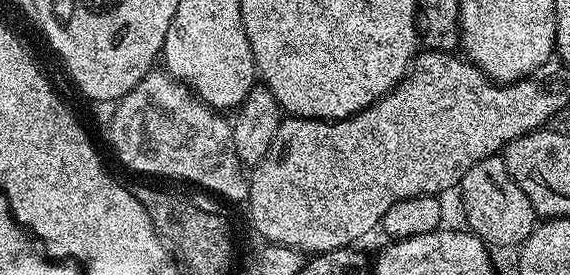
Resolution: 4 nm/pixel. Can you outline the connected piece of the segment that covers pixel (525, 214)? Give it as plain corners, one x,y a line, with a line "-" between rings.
503,156
487,157
460,180
458,194
464,204
464,217
467,228
476,236
482,238
484,244
489,247
495,245
513,245
519,247
532,234
538,224
538,218
530,199
526,199
526,191
514,183
510,171
506,171
506,163

